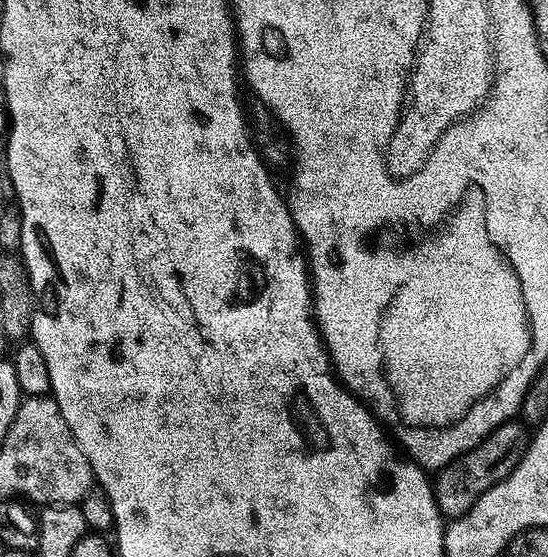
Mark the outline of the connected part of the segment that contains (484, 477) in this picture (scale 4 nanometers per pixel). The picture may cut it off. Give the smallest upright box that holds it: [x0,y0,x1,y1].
[434,418,530,521]

